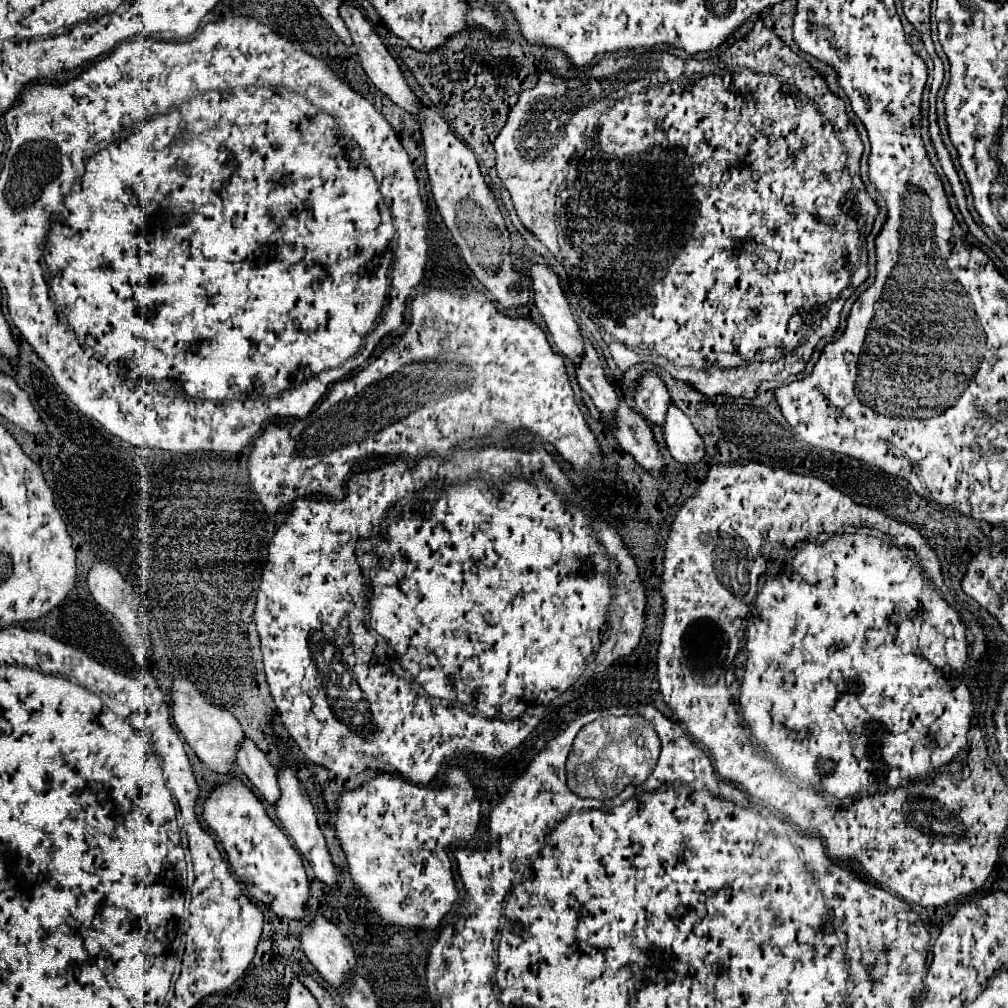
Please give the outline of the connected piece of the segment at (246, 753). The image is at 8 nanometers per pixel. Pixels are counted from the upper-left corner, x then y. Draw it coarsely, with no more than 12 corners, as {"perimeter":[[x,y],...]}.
{"perimeter":[[249,737],[237,745],[237,763],[273,805],[277,769]]}

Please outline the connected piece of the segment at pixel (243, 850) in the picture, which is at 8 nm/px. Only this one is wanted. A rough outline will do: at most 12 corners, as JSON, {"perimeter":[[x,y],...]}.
{"perimeter":[[229,775],[203,801],[235,879],[289,919],[305,915],[301,855]]}

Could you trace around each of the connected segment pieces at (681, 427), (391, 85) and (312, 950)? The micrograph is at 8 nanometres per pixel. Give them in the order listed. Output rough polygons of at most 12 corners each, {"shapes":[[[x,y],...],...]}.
{"shapes":[[[673,403],[663,439],[679,463],[705,455],[703,439]],[[341,3],[367,77],[399,107],[421,107],[397,61],[357,7]],[[321,913],[299,941],[313,967],[339,987],[355,969],[349,939]]]}

